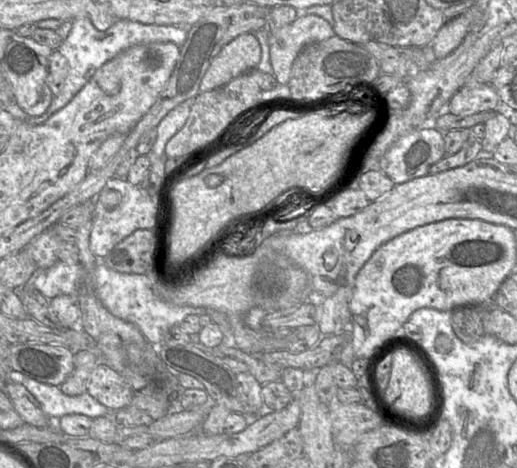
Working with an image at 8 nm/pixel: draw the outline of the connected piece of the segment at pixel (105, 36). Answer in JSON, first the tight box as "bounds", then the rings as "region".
{"bounds":[24,17,187,125],"region":[[[87,17],[76,18],[68,37],[54,51],[60,52],[68,62],[68,75],[60,92],[53,97],[47,111],[41,116],[29,116],[24,121],[30,125],[41,125],[55,112],[67,105],[89,82],[95,72],[122,51],[142,44],[174,43],[181,47],[187,38],[187,28],[166,25],[147,25],[135,21],[120,20],[105,31],[100,31]]]}

